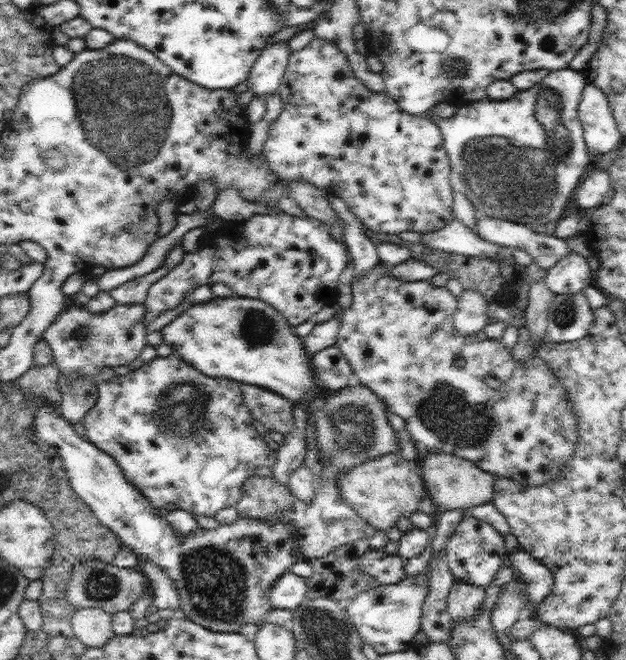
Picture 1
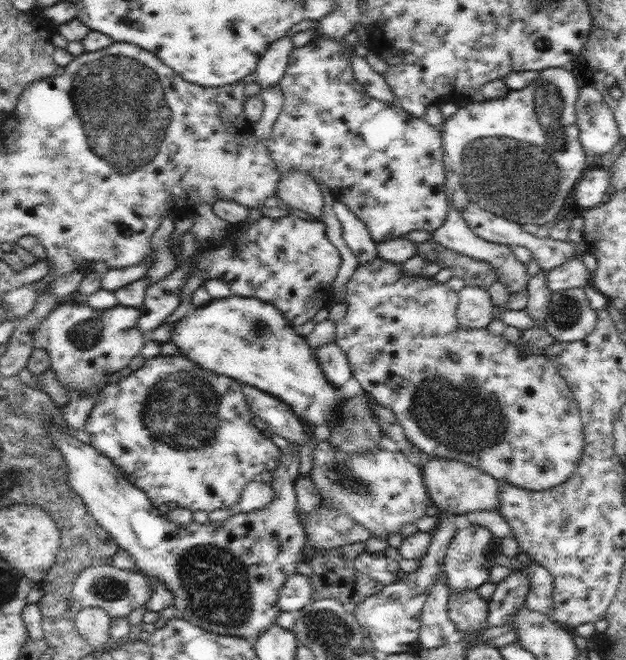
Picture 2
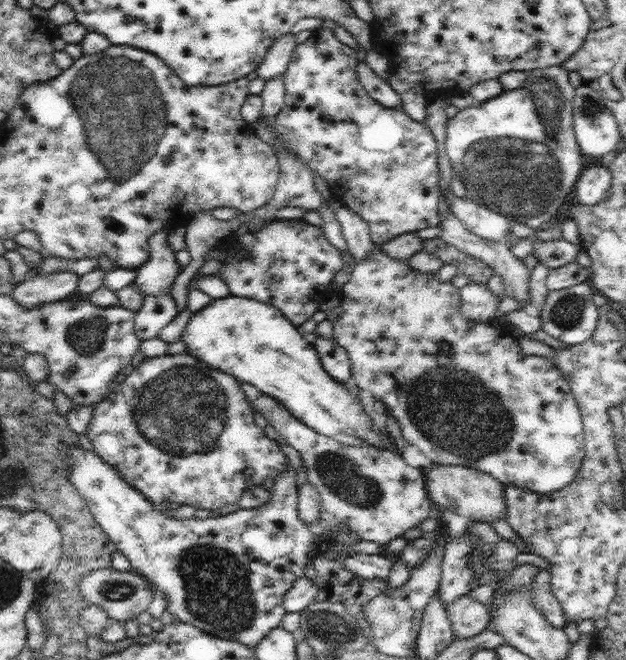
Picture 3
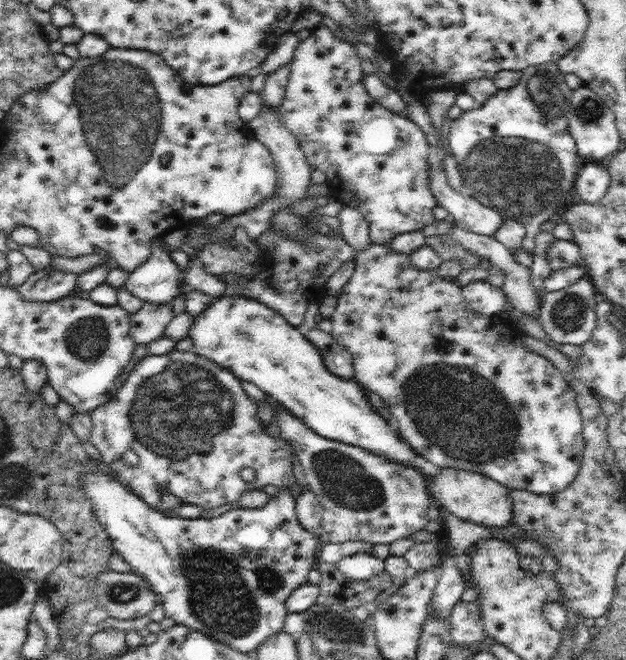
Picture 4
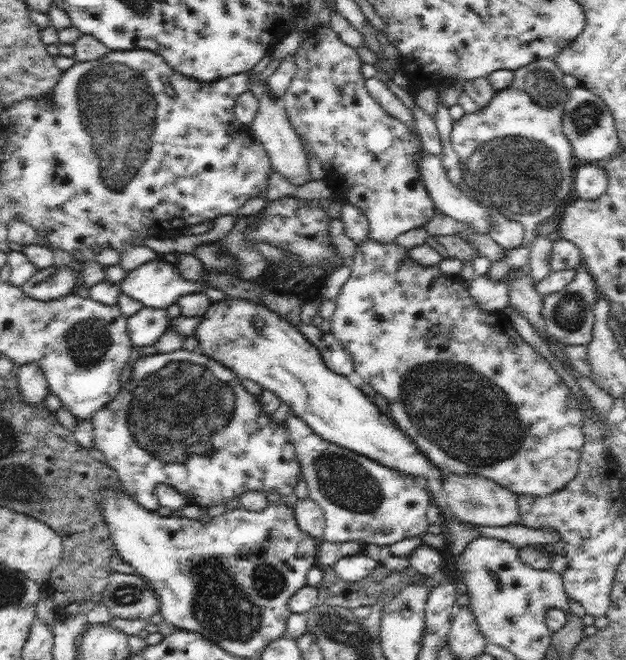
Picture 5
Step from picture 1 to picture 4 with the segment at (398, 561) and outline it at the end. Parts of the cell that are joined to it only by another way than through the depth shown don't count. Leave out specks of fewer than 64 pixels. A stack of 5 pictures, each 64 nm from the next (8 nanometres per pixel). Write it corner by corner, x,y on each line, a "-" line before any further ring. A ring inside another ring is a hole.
355,554
355,556
345,556
339,564
337,570
341,570
341,574
347,580
353,582
369,582
375,578
379,578
379,574
385,572
385,562
371,556
371,554

